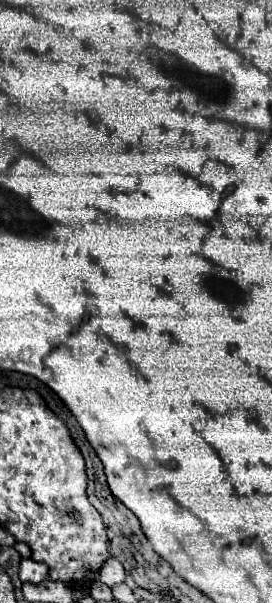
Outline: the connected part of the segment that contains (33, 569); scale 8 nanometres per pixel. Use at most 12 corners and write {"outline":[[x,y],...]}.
{"outline":[[32,559],[20,561],[20,581],[38,585],[48,567]]}

